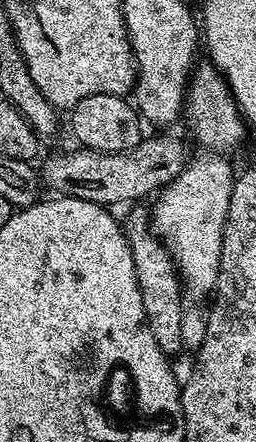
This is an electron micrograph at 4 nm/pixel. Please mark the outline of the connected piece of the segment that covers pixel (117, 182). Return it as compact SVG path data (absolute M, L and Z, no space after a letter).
M159 134L144 137L131 150L119 152L91 151L74 148L51 155L40 167L42 181L62 195L75 196L96 204L114 206L139 202L141 198L163 188L185 169L189 161L186 146L175 136Z

